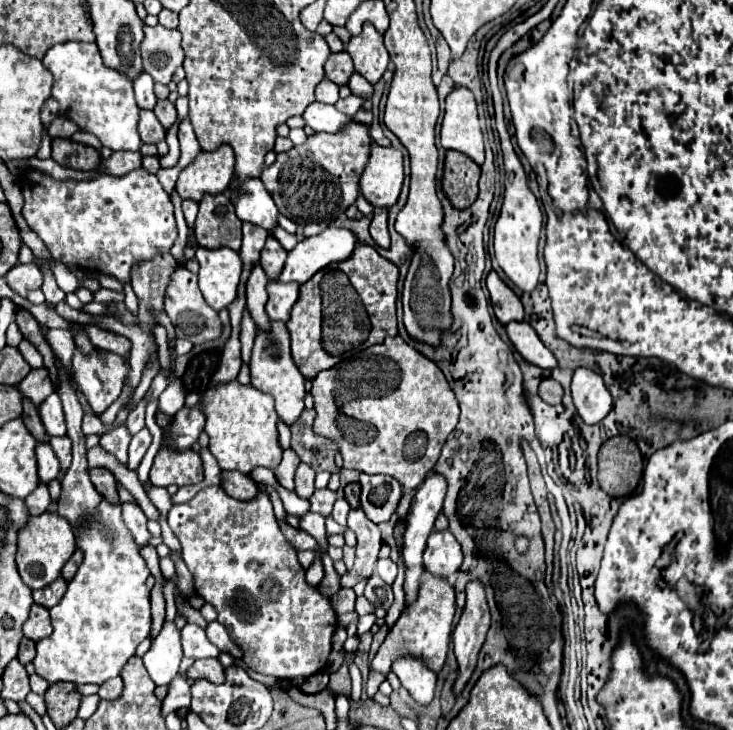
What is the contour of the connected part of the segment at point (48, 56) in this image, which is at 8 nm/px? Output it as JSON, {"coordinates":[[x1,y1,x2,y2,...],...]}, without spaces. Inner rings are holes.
{"coordinates":[[59,43,45,53,43,65,55,79,51,97,59,103,59,115,75,121,81,131,93,133,101,145,109,147,111,151,139,151,139,107,133,97,133,83,125,73,103,65,99,47,95,43]]}

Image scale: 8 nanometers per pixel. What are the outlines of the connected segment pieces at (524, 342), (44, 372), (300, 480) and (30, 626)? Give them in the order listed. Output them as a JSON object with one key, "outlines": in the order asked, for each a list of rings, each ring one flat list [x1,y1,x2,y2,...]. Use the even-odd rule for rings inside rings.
{"outlines":[[[511,321,507,325,507,335,511,339,511,343,515,345,515,349,533,365,543,367,543,369,551,369,557,365,555,355,541,343,539,335,535,333,535,329,527,323,527,321]],[[45,367,31,369,31,373,19,383,19,391,25,397,29,397,33,401,33,405,41,405,45,401,45,397,55,391,53,381,49,377,49,369,45,369]],[[299,463,297,471,295,471,295,493,301,497,301,499,309,499,311,493,313,493,313,481,315,481,315,469,305,465,305,463]],[[33,603,29,619,23,623,25,637,29,637,33,641,39,641,43,637,49,637,51,631,53,631,53,627,51,627,51,619,49,619,49,609]]]}

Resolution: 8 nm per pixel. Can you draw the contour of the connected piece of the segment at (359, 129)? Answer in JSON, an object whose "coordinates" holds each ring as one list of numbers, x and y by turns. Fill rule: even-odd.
{"coordinates":[[353,119,343,133,315,133,303,145,277,153,275,163,263,169,261,179,281,215,299,221,329,223,341,217,359,197,357,181,369,161,371,143,369,127]]}

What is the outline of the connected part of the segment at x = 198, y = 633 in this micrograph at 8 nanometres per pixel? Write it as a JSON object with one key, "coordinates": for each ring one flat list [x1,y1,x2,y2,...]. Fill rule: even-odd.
{"coordinates":[[187,623,181,629,181,643,183,643,185,657,191,657,191,659,217,657,221,653,211,641,207,641,205,629,201,629,199,625,193,625,193,623]]}

